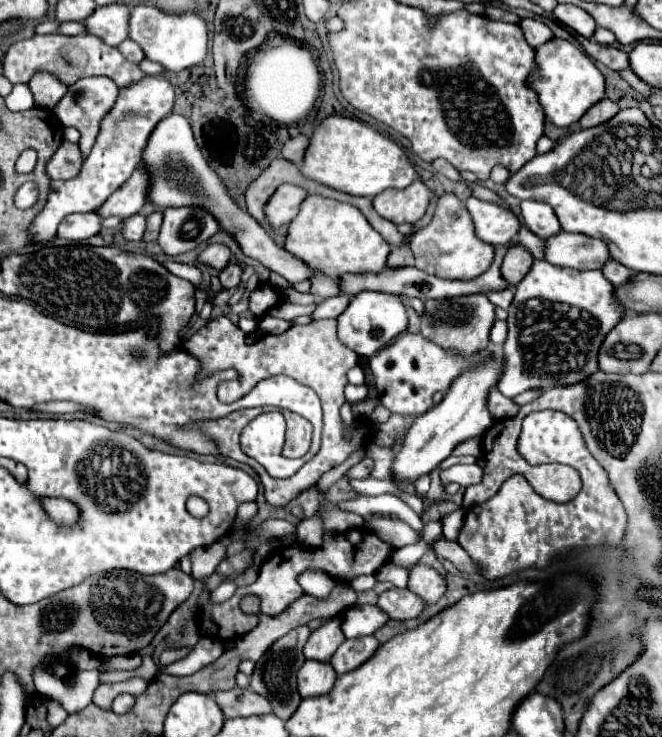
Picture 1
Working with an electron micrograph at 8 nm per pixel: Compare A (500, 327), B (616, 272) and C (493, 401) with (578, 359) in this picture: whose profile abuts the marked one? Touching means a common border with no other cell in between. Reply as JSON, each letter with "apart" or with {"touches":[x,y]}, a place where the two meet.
{"A":{"touches":[507,332]},"B":{"touches":[607,279]},"C":{"touches":[502,393]}}

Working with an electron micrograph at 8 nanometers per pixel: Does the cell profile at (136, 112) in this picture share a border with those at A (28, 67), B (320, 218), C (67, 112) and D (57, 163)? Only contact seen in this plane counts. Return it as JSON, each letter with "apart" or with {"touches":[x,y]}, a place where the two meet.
{"A":{"touches":[135,84]},"B":"apart","C":{"touches":[101,122]},"D":{"touches":[71,178]}}

